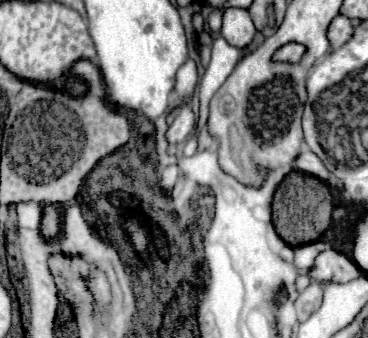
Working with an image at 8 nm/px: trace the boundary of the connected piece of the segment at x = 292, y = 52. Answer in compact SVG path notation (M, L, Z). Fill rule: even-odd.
M288 44L288 48L280 48L280 52L276 52L276 60L296 62L300 60L300 52L304 52L304 48L296 48L296 44Z

